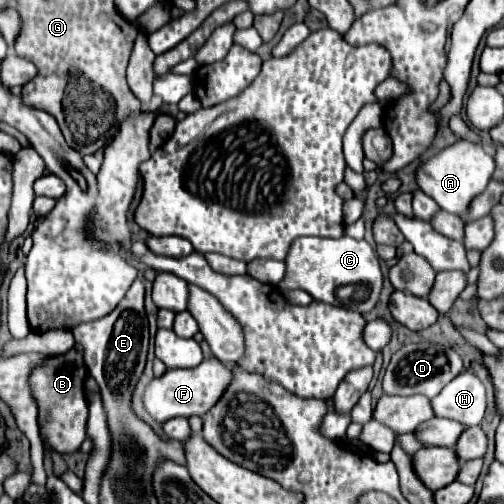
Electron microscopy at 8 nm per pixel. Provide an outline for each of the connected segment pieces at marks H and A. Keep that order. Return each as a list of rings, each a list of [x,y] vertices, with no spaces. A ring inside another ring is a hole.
[[[464,370],[432,398],[432,406],[440,418],[452,418],[466,426],[476,426],[486,412],[486,388],[476,374]]]
[[[458,140],[452,146],[444,148],[440,154],[436,154],[424,162],[424,166],[418,170],[418,184],[424,190],[424,194],[428,194],[432,200],[436,200],[436,204],[444,212],[464,218],[464,216],[468,216],[468,210],[470,210],[470,204],[474,202],[474,198],[486,190],[488,182],[492,180],[494,168],[496,168],[494,158],[490,154],[486,154],[480,144]]]

